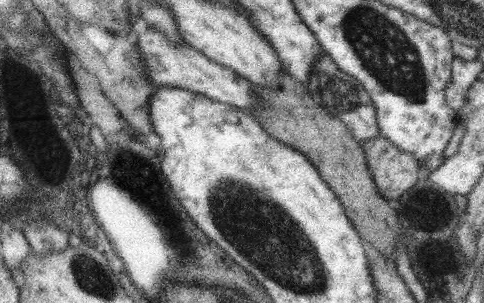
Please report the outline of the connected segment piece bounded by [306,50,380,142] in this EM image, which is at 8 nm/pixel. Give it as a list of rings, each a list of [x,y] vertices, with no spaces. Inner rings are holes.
[[[321,50],[321,54],[317,54],[317,60],[313,62],[306,87],[313,101],[320,108],[323,108],[324,112],[339,119],[351,131],[352,137],[356,141],[371,140],[371,138],[380,135],[375,108],[370,97],[366,94],[366,90],[359,84],[358,80],[341,72],[332,58],[323,50]]]

